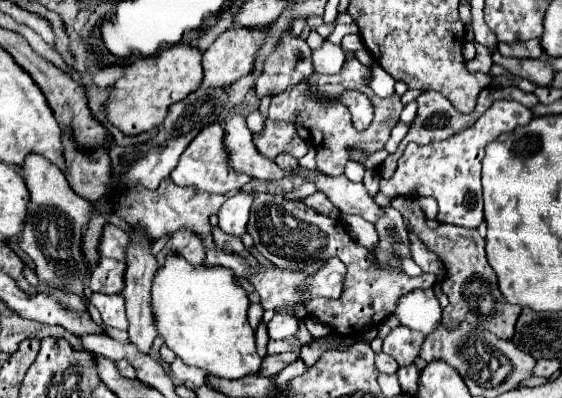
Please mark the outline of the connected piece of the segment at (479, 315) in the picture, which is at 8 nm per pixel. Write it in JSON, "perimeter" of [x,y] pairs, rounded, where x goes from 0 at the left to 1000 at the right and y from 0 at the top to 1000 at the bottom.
{"perimeter":[[[710,492],[696,508],[696,518],[717,538],[717,548],[731,563],[746,603],[767,633],[774,633],[792,668],[792,704],[785,709],[785,729],[799,749],[799,769],[788,779],[788,814],[810,819],[817,809],[835,809],[842,819],[874,829],[891,854],[909,854],[916,839],[916,809],[927,789],[927,774],[906,764],[888,734],[881,683],[863,648],[863,603],[852,593],[852,583],[799,563],[781,563],[778,578],[767,578],[763,568],[756,568],[756,538],[746,523],[742,497],[735,492]]]}

